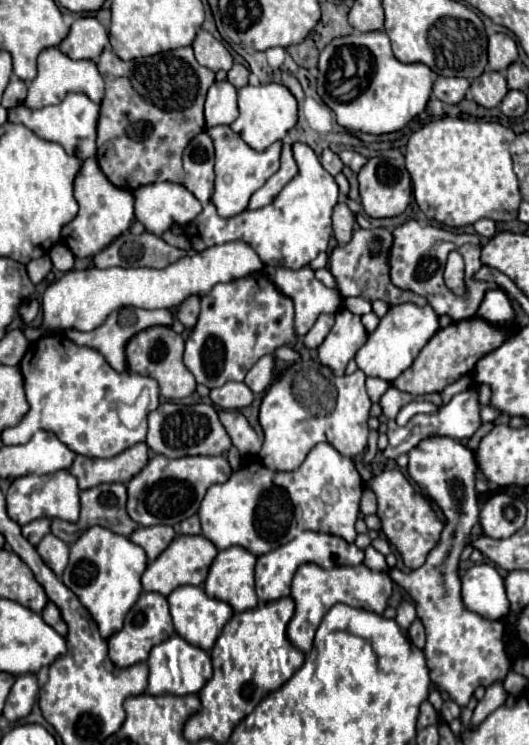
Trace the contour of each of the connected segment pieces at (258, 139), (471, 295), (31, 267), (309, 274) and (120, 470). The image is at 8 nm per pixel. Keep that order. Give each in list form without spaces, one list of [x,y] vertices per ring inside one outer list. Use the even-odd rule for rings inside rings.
[[[246,84],[238,90],[240,116],[230,124],[230,128],[240,134],[240,138],[254,150],[266,150],[276,140],[282,140],[290,128],[296,124],[296,98],[284,84]]]
[[[406,220],[402,226],[398,226],[394,230],[394,246],[390,250],[390,278],[398,288],[412,290],[420,296],[426,296],[430,306],[436,310],[438,316],[448,314],[458,322],[458,320],[466,320],[466,318],[474,316],[484,292],[490,290],[490,284],[476,278],[476,272],[482,266],[480,246],[470,244],[470,242],[458,244],[452,238],[468,238],[468,236],[458,236],[458,234],[452,234],[452,232],[448,232],[444,228],[438,228],[438,226],[422,226],[416,220]],[[450,250],[458,250],[464,256],[464,264],[466,264],[464,280],[466,280],[466,286],[468,286],[468,292],[464,296],[452,294],[446,288],[444,278],[442,278],[446,256],[448,256]]]
[[[48,254],[46,256],[40,256],[36,260],[30,260],[26,264],[26,272],[28,272],[28,278],[32,280],[32,284],[42,282],[50,270],[52,270],[52,260],[50,260]]]
[[[310,266],[290,270],[290,268],[264,268],[264,272],[278,284],[280,292],[292,298],[296,308],[296,332],[304,336],[320,314],[336,312],[342,304],[342,298],[336,290],[326,288],[316,276]]]
[[[140,442],[108,460],[76,456],[74,464],[70,466],[70,472],[78,478],[78,486],[86,490],[104,482],[128,482],[146,466],[146,462],[148,446]]]

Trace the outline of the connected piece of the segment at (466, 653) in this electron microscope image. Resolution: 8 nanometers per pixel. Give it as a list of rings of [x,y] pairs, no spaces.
[[[430,436],[430,438],[422,440],[418,446],[414,446],[408,456],[410,456],[408,474],[412,476],[412,480],[416,484],[426,488],[428,494],[438,502],[438,506],[442,508],[442,512],[446,516],[446,526],[444,526],[444,532],[442,532],[442,540],[430,552],[428,560],[420,568],[412,570],[410,574],[404,574],[398,568],[392,568],[390,570],[390,578],[396,584],[400,584],[410,594],[410,598],[416,604],[418,618],[422,620],[422,624],[426,628],[424,654],[426,654],[426,662],[428,662],[428,668],[430,668],[430,680],[438,688],[446,690],[454,702],[458,702],[460,706],[466,706],[470,696],[474,694],[474,690],[478,686],[488,688],[494,682],[504,680],[504,676],[510,672],[510,658],[508,658],[504,642],[502,642],[502,636],[504,636],[504,630],[506,630],[504,618],[488,620],[488,618],[484,618],[484,616],[480,616],[476,612],[470,612],[470,610],[464,608],[462,598],[460,598],[458,558],[460,558],[462,548],[470,542],[470,530],[478,522],[478,514],[480,514],[478,494],[476,494],[476,488],[474,488],[478,466],[476,466],[476,458],[474,458],[472,450],[468,450],[462,442],[458,442],[454,438],[448,438],[448,436]]]

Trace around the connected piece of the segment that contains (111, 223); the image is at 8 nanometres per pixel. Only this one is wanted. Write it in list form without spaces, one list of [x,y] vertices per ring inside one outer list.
[[[96,158],[84,160],[82,172],[76,178],[74,184],[74,196],[80,204],[78,216],[62,228],[62,242],[72,250],[76,258],[88,258],[98,254],[102,248],[106,248],[112,240],[116,240],[120,234],[124,234],[132,220],[134,220],[134,196],[128,190],[116,188],[102,170],[98,168]]]

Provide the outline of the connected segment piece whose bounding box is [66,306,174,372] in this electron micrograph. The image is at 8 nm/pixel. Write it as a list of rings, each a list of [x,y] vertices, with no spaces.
[[[126,306],[126,308],[118,308],[114,310],[106,320],[104,324],[100,324],[98,328],[90,330],[90,332],[80,332],[80,330],[66,330],[66,336],[70,340],[74,340],[76,344],[82,344],[82,346],[88,346],[88,348],[94,348],[98,352],[102,352],[102,356],[106,356],[106,362],[122,372],[126,370],[126,358],[124,358],[124,348],[126,348],[126,342],[138,334],[140,330],[146,330],[150,326],[170,326],[174,320],[172,312],[170,310],[146,310],[146,308],[136,308],[136,306]]]

